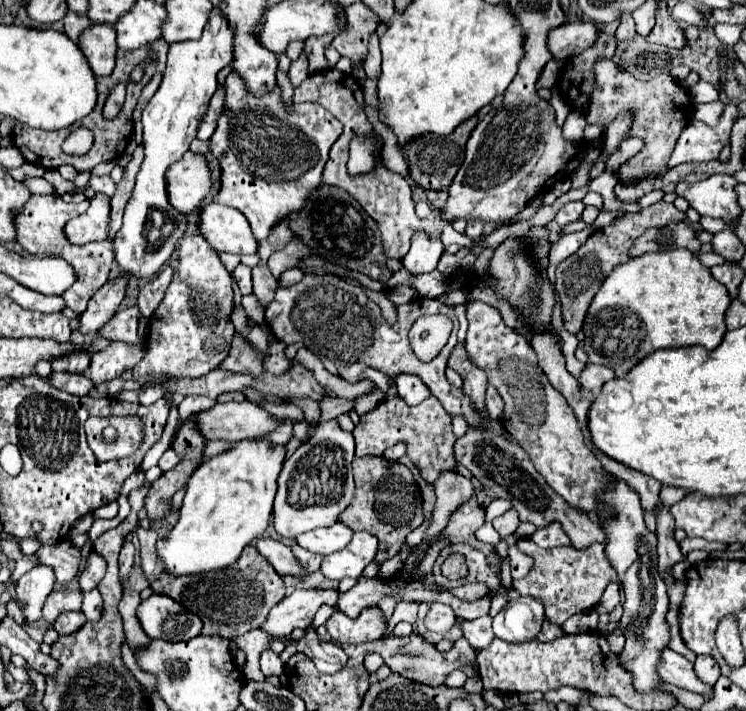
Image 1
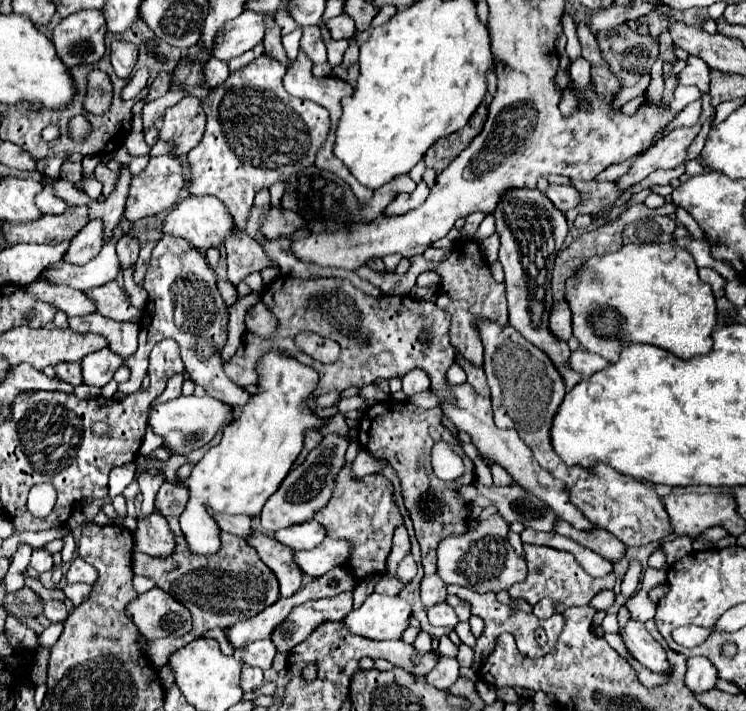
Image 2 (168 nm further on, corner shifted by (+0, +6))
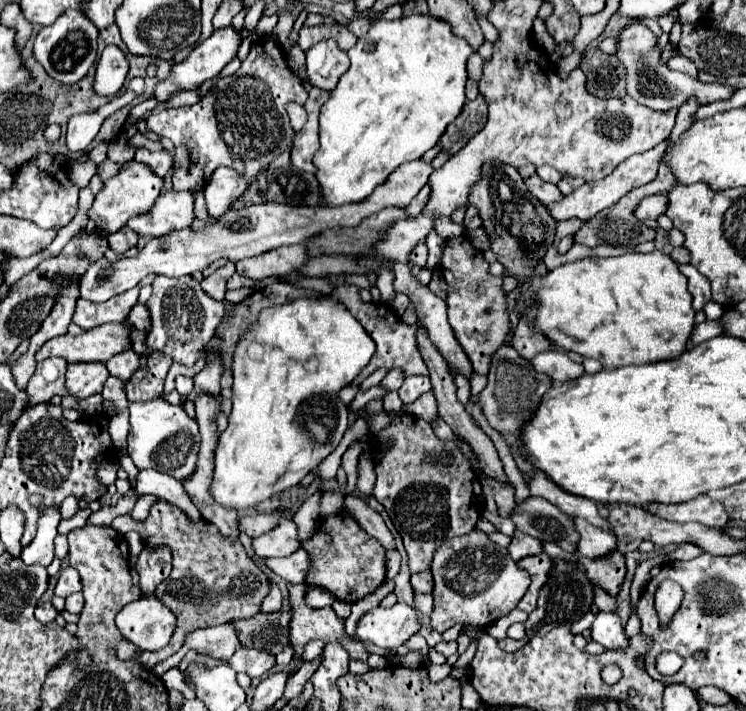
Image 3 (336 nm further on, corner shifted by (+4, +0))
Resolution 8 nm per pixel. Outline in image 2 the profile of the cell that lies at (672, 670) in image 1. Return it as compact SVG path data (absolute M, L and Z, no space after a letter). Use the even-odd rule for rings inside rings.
M630 618L626 622L626 626L620 630L620 638L622 638L622 642L632 658L636 658L640 664L648 666L654 672L666 674L666 668L670 668L668 660L666 660L666 652L648 634L648 630L644 628L642 622Z

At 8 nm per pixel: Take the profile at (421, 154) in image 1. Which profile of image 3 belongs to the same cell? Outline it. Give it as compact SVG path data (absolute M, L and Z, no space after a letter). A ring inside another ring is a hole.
M478 96L474 102L468 102L462 114L446 128L444 136L440 138L442 152L454 156L468 144L468 140L474 134L478 134L484 128L484 124L486 124L486 102L482 96Z

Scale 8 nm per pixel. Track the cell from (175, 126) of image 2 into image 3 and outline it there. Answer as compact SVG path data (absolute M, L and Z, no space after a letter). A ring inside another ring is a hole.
M138 148L134 160L148 164L158 176L166 176L166 172L168 172L168 170L172 168L172 164L174 164L174 156L172 156L168 150L152 152L152 150L148 150L148 148Z

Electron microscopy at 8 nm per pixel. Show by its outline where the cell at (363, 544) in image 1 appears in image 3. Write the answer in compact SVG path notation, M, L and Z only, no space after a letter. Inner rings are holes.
M300 548L298 552L294 552L292 556L286 556L286 558L268 558L266 564L274 574L288 580L290 584L304 584L306 574L312 566L310 554L304 548Z

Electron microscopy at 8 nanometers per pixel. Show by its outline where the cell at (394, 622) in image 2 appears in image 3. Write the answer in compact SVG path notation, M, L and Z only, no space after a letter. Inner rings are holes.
M396 602L390 608L372 608L356 624L356 638L372 642L380 648L396 650L420 628L416 610L408 604Z

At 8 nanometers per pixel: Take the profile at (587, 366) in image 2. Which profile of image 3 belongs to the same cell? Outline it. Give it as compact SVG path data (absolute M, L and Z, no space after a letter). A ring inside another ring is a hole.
M542 352L536 354L530 362L538 372L552 376L552 380L556 382L570 382L584 374L584 366L570 362L570 358L564 352Z

